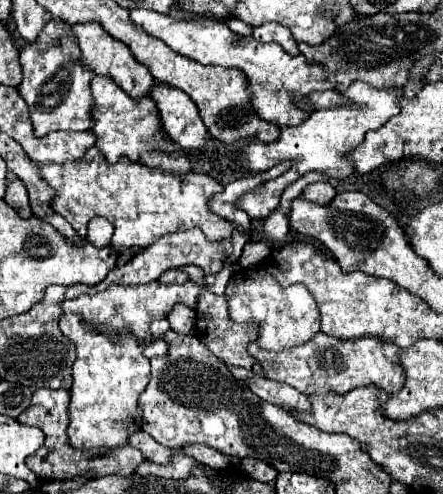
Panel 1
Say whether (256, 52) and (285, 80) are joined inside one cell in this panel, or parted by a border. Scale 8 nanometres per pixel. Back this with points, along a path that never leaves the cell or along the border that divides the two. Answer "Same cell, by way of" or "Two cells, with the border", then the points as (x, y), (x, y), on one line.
Same cell, by way of (275, 61)

